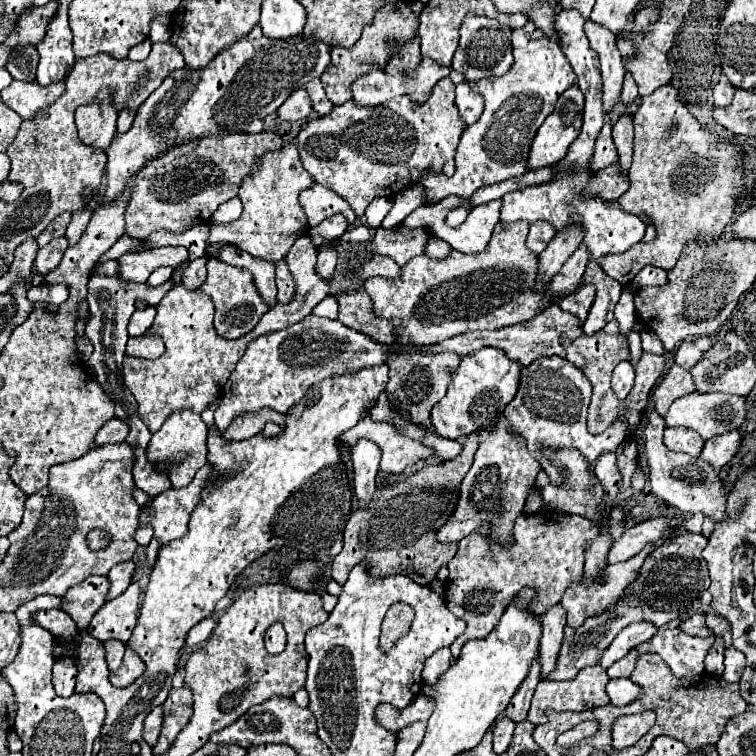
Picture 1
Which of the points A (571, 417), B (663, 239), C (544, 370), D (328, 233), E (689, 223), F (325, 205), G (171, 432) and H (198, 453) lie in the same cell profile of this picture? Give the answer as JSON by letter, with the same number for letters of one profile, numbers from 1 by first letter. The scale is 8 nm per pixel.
{"A":1,"B":2,"C":1,"D":3,"E":2,"F":4,"G":5,"H":5}

